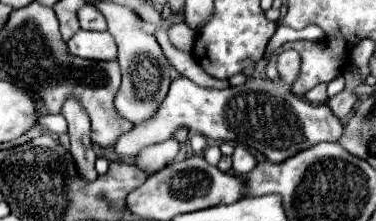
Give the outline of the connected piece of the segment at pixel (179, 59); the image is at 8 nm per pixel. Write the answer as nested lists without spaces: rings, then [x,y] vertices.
[[[157,29],[155,31],[155,39],[159,39],[159,45],[163,49],[163,53],[167,55],[167,59],[171,61],[171,65],[179,71],[179,75],[185,75],[187,79],[191,79],[193,83],[201,85],[201,87],[209,89],[225,89],[229,86],[228,80],[213,79],[211,75],[207,75],[201,65],[193,59],[191,53],[185,53],[185,51],[179,51],[175,49],[169,39],[167,39],[167,31],[163,29]]]

